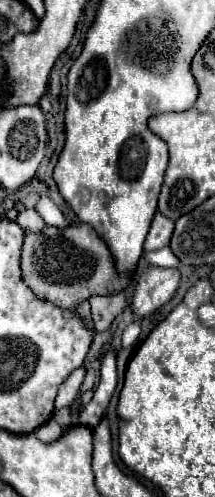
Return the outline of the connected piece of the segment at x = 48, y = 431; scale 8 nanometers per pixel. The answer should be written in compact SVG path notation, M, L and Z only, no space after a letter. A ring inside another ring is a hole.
M48 420L44 426L40 426L34 434L42 440L42 442L54 442L56 438L60 438L62 436L62 428L54 422L54 420Z

